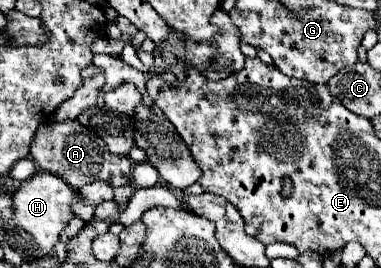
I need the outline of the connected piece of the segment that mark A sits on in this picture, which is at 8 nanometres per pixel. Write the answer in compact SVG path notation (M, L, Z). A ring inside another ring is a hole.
M77 120L41 124L31 142L31 158L37 168L63 178L73 190L79 190L95 180L113 182L113 186L125 186L131 182L131 160L127 156L111 154L107 144Z

